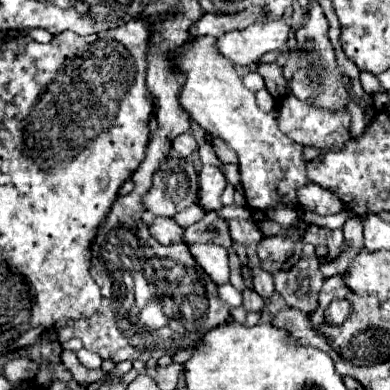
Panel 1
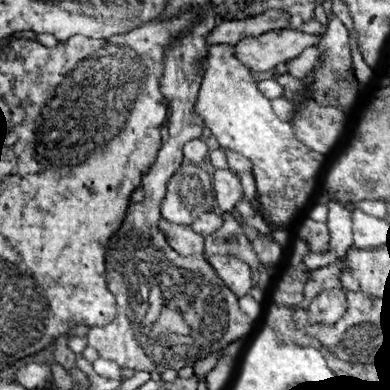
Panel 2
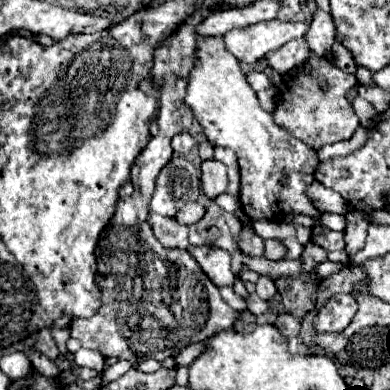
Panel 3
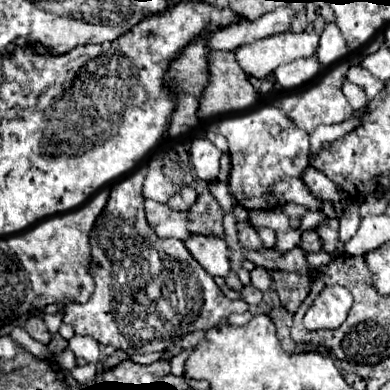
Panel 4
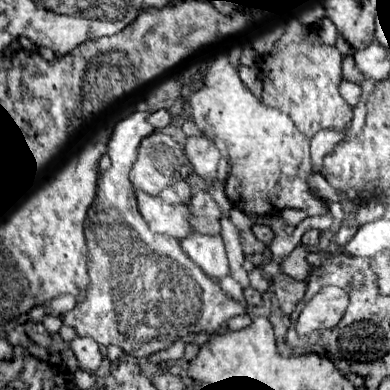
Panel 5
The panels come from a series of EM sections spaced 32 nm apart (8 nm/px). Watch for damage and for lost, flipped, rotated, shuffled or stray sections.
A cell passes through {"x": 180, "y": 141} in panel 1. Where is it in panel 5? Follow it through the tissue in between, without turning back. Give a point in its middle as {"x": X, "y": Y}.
{"x": 159, "y": 119}

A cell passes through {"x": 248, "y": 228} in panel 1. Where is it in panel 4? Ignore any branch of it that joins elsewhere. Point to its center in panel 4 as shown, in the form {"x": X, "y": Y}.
{"x": 247, "y": 234}

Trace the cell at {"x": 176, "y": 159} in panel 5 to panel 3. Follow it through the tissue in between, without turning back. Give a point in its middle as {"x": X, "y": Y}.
{"x": 178, "y": 185}

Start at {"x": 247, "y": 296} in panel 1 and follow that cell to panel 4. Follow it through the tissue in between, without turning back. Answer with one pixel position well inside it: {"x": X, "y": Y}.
{"x": 251, "y": 296}

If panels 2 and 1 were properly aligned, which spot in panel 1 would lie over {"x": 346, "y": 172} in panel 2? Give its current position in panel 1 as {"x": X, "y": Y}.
{"x": 367, "y": 183}

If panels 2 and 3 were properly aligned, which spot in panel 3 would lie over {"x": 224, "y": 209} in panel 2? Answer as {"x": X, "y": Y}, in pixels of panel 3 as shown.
{"x": 208, "y": 200}

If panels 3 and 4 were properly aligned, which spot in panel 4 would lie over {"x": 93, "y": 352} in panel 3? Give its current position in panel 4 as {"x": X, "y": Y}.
{"x": 86, "y": 340}

